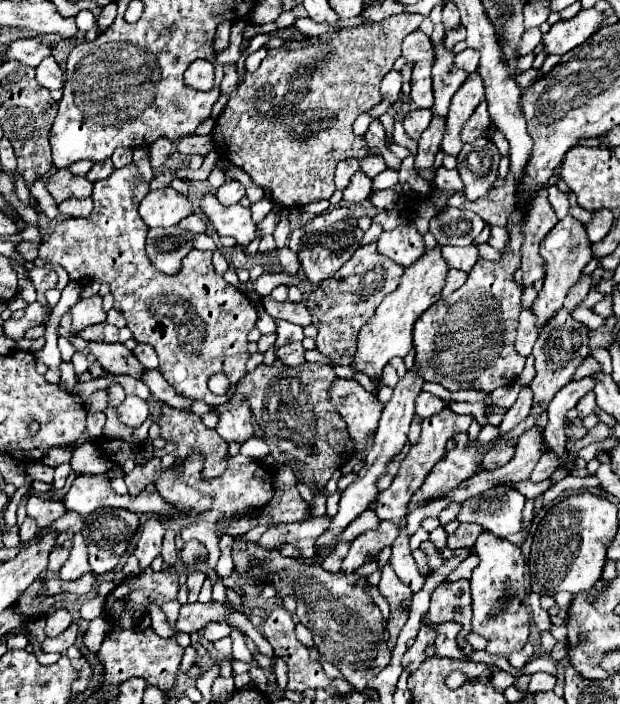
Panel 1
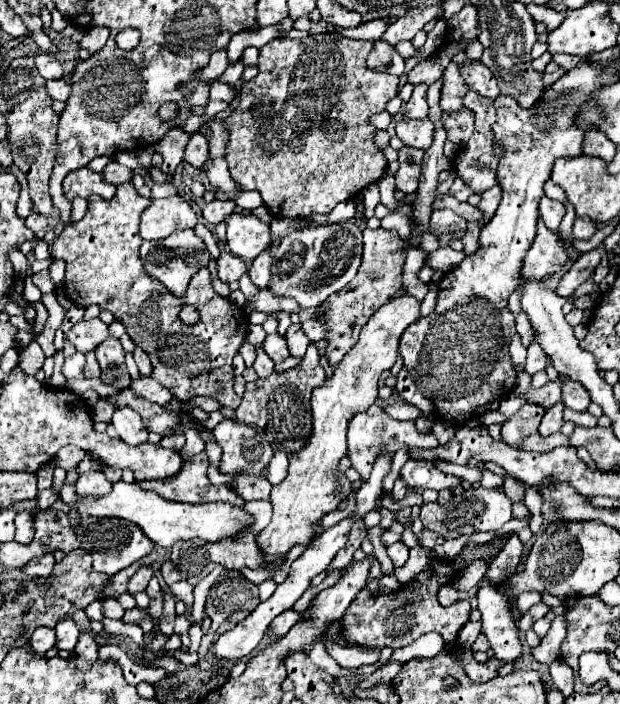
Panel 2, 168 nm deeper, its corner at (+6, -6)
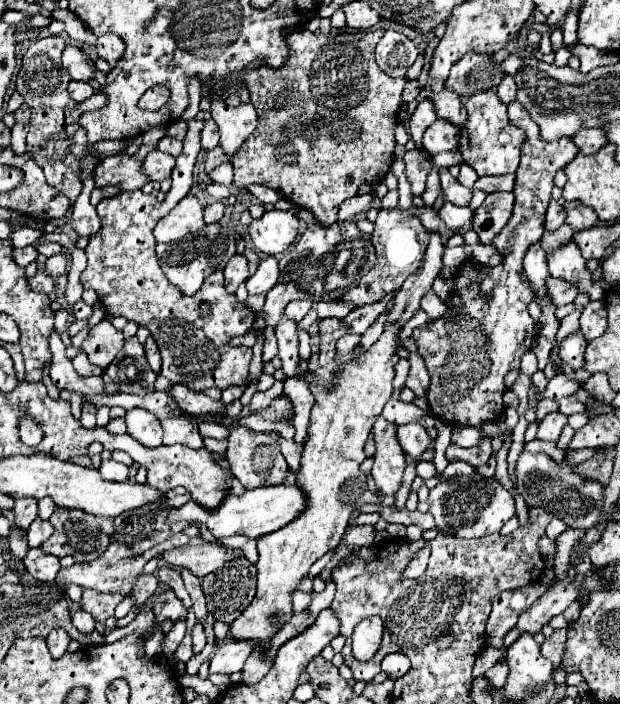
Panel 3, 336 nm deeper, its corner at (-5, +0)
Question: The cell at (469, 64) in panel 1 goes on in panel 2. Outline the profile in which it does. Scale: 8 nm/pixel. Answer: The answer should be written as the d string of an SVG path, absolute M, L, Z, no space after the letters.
M479 59L459 63L459 71L461 71L469 89L473 89L473 91L477 91L477 93L481 93L483 97L489 97L489 99L495 99L499 95L497 79L489 71L489 67L483 65Z

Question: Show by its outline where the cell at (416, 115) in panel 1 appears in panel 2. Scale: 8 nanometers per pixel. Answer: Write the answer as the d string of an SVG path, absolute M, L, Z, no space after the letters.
M401 119L395 125L395 131L405 145L427 149L433 135L433 123L429 119Z

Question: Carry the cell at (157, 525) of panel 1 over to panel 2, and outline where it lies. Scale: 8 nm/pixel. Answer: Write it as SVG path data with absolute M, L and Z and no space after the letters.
M141 565L139 571L137 571L137 573L131 577L131 581L129 581L129 593L145 591L145 587L147 587L151 575L153 575L153 569L151 569L149 565Z

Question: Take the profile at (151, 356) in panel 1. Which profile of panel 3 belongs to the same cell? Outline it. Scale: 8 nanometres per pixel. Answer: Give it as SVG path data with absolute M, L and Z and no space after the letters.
M148 337L146 343L144 343L144 349L146 349L146 357L148 357L150 367L152 367L156 373L160 373L160 351L158 351L158 347L156 347L156 341L154 341L152 337Z

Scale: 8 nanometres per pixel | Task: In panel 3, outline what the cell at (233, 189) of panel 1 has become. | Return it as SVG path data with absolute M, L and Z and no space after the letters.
M216 201L216 203L210 203L204 207L204 223L210 225L210 223L218 223L222 217L224 217L224 211L226 211L226 205Z

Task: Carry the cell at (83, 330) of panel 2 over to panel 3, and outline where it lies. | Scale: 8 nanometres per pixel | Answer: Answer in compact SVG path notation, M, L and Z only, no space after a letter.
M100 321L90 329L90 335L82 343L82 351L88 355L92 365L106 369L124 345L124 335L110 321Z

